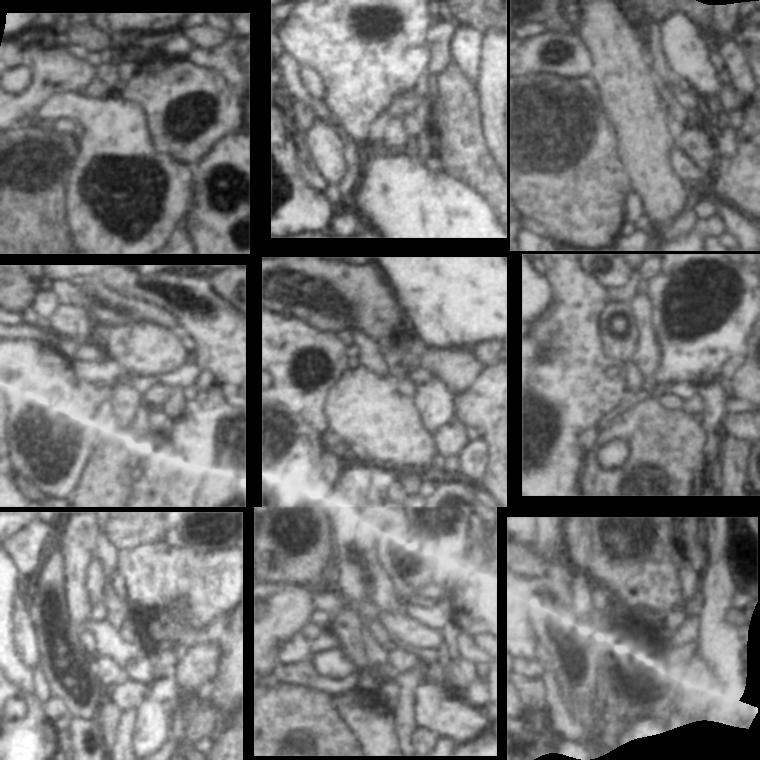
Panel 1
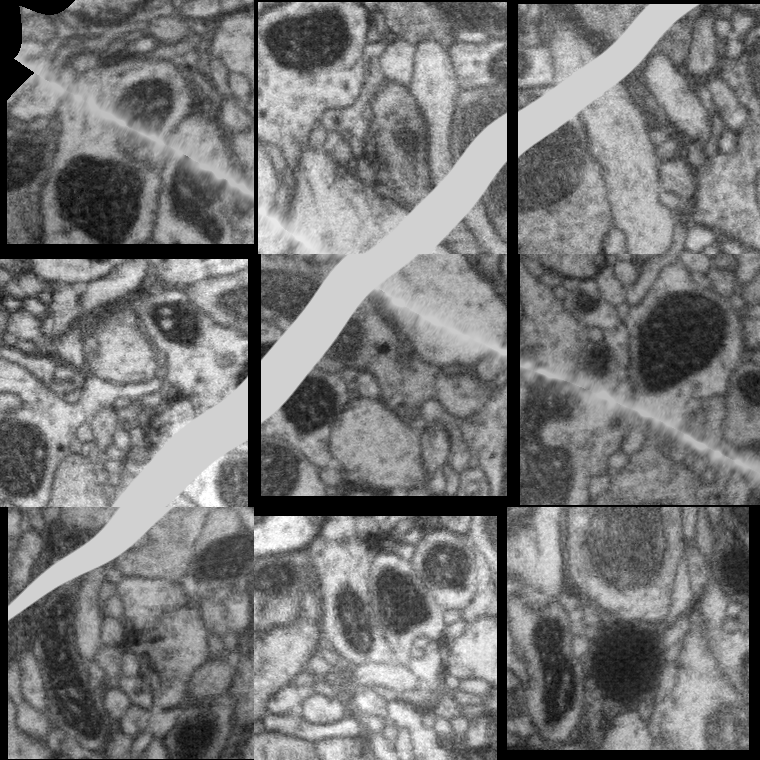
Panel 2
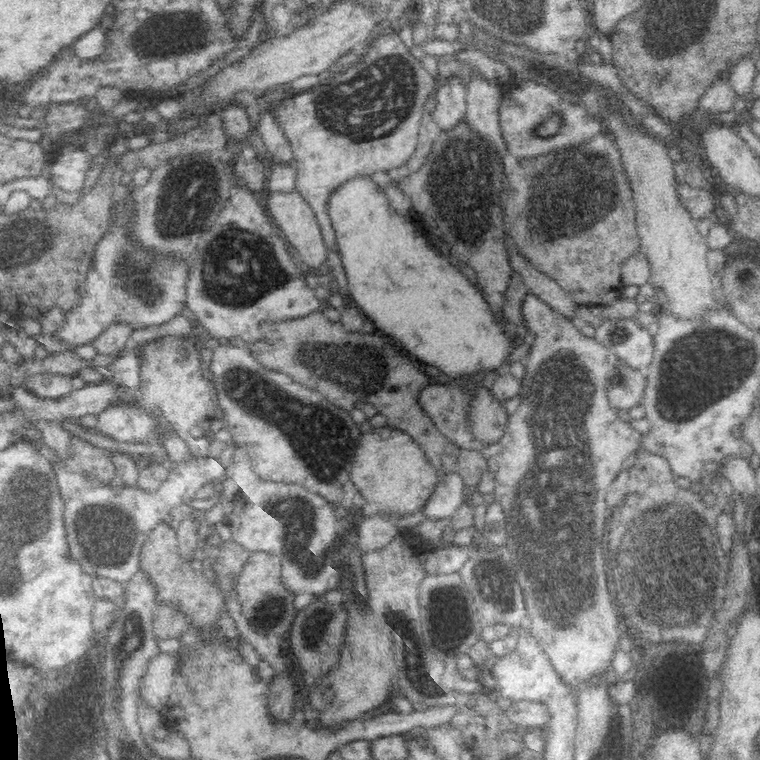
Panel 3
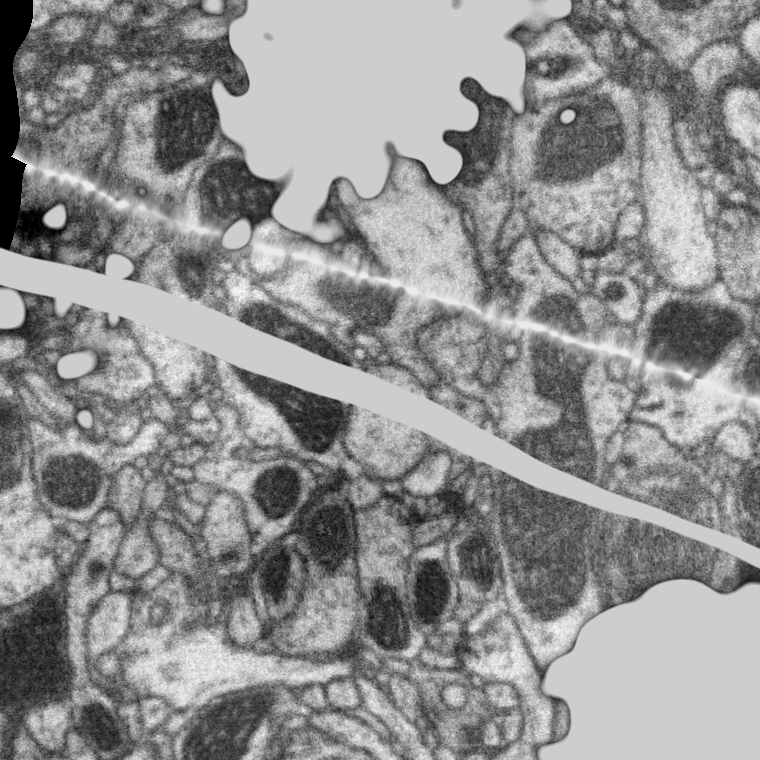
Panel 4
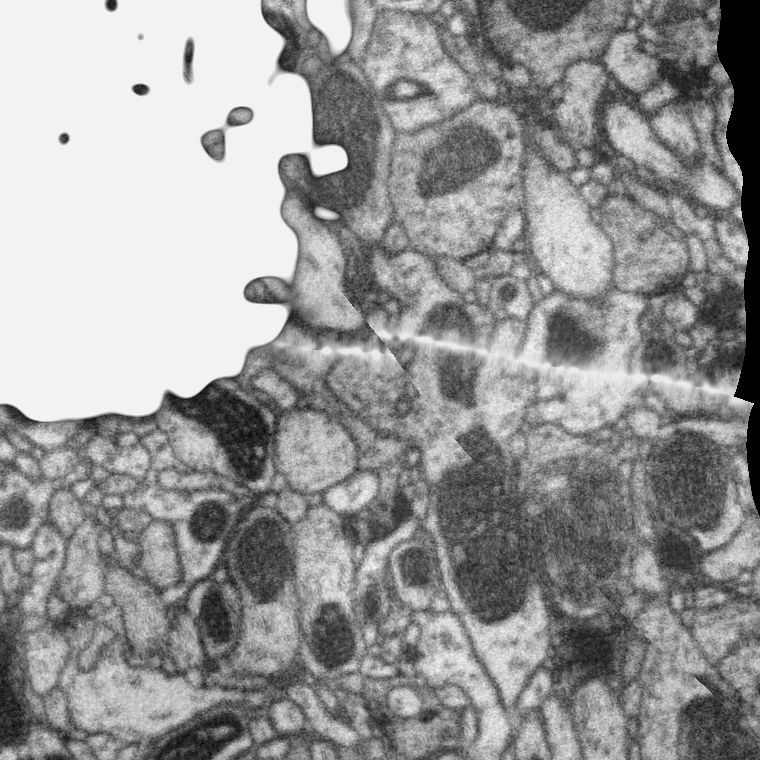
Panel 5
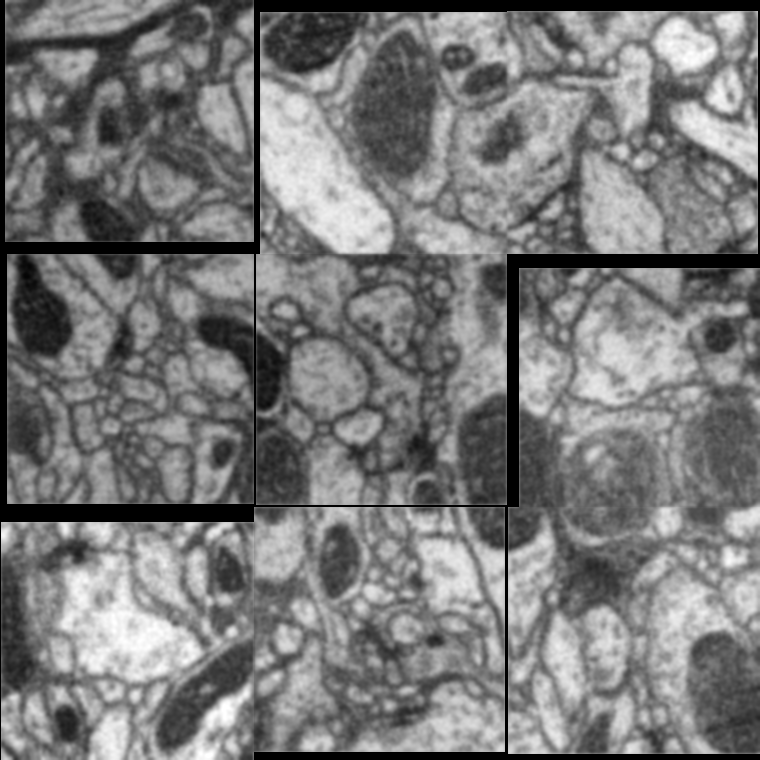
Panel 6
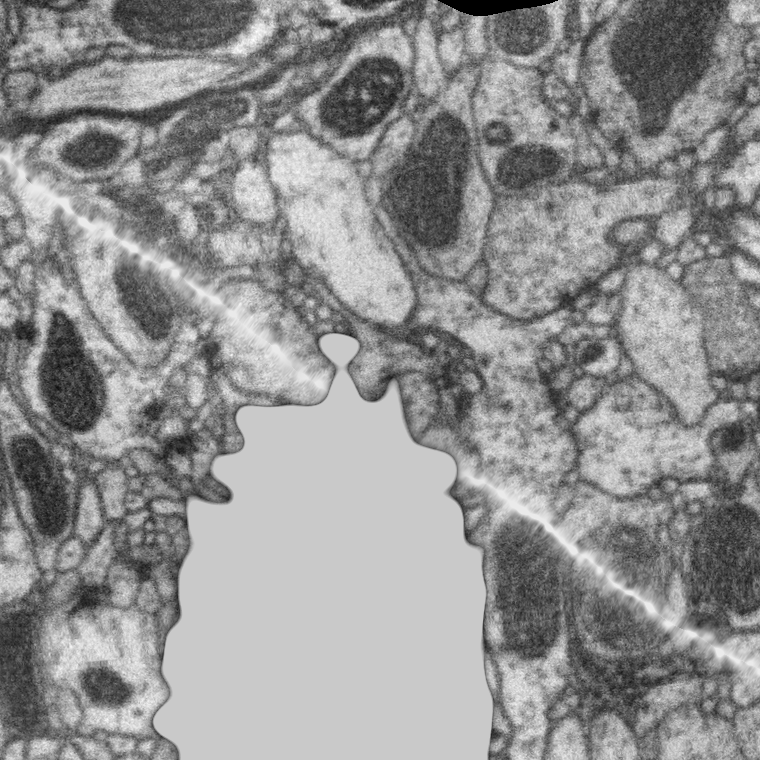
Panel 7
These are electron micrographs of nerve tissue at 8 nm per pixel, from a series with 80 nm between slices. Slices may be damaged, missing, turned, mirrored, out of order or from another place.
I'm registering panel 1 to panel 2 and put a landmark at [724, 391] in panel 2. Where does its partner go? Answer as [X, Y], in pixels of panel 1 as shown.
[738, 355]

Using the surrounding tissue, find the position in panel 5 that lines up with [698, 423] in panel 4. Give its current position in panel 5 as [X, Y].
[604, 410]

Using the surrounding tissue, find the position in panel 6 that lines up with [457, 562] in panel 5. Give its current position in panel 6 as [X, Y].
[469, 494]

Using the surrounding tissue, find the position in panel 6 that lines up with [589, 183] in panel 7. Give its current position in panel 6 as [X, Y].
[540, 93]

